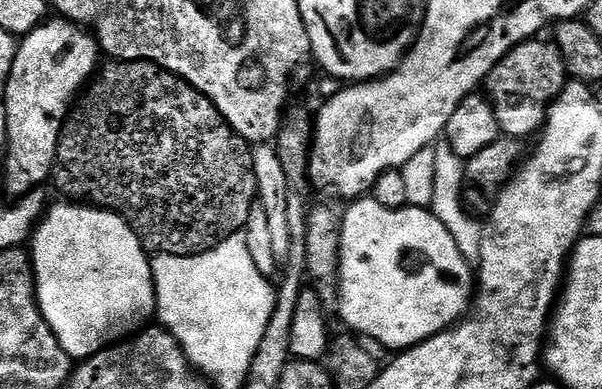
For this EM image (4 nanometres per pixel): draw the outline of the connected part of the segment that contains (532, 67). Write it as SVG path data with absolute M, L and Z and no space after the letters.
M541 41L520 42L485 77L483 90L497 113L502 135L522 140L528 139L528 134L536 135L544 127L553 99L558 98L567 85L563 56L552 41Z

